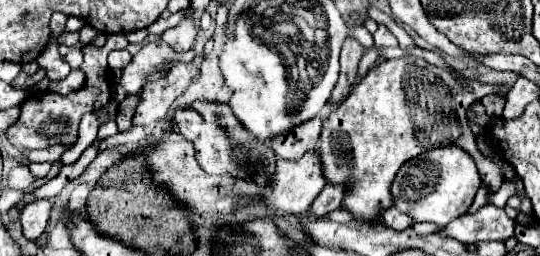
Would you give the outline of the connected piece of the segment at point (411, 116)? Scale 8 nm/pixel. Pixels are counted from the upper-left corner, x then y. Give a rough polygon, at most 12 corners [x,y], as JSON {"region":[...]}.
{"region":[[383,60],[319,138],[341,208],[379,220],[401,164],[457,144],[497,192],[465,114],[501,83]]}

